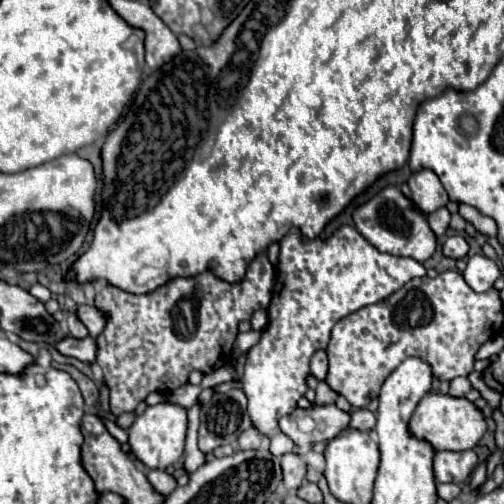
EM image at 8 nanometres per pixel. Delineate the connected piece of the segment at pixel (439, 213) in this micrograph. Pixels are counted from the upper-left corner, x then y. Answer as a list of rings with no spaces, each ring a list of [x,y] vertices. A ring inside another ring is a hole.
[[[438,208],[436,212],[428,214],[428,222],[430,222],[430,228],[434,230],[434,234],[442,236],[442,234],[446,234],[448,224],[450,224],[450,212],[446,208]]]

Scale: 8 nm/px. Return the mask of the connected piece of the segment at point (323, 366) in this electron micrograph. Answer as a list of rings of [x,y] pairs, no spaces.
[[[318,350],[312,360],[310,360],[310,374],[316,378],[316,380],[324,380],[326,378],[326,372],[328,372],[328,358],[326,358],[326,352],[324,350]]]

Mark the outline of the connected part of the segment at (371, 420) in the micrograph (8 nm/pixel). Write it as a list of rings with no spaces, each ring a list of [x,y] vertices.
[[[358,408],[358,410],[352,412],[350,426],[356,426],[358,430],[368,430],[370,432],[374,428],[374,424],[376,424],[376,416],[368,408]]]

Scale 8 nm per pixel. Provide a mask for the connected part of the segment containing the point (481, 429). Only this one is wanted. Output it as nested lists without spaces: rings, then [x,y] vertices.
[[[428,392],[420,404],[416,406],[410,418],[410,430],[416,438],[426,438],[434,450],[468,450],[478,444],[478,440],[486,434],[486,416],[474,402],[468,398],[456,398],[450,394]]]

